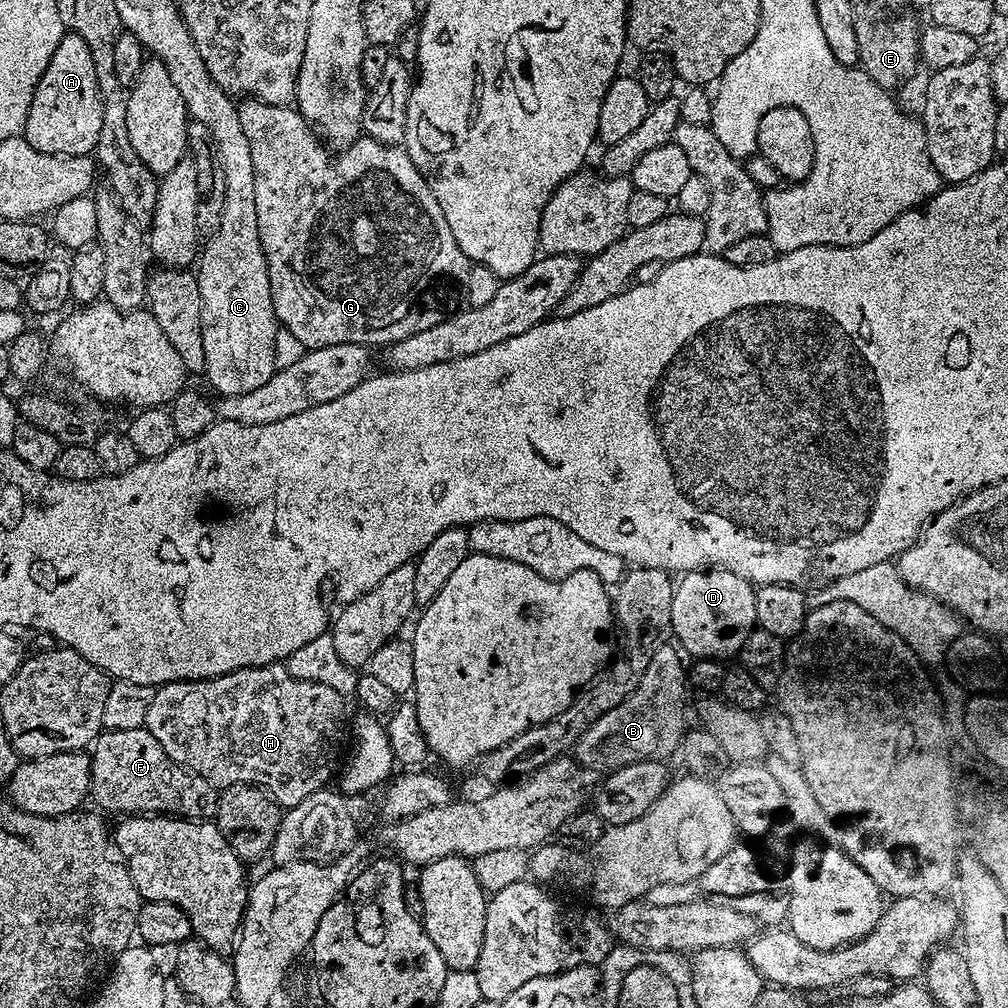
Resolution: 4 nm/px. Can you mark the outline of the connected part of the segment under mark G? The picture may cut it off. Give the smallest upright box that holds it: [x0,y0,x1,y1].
[238,98,473,350]

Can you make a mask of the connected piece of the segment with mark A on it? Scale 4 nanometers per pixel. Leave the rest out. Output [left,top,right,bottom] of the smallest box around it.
[22,32,102,156]

